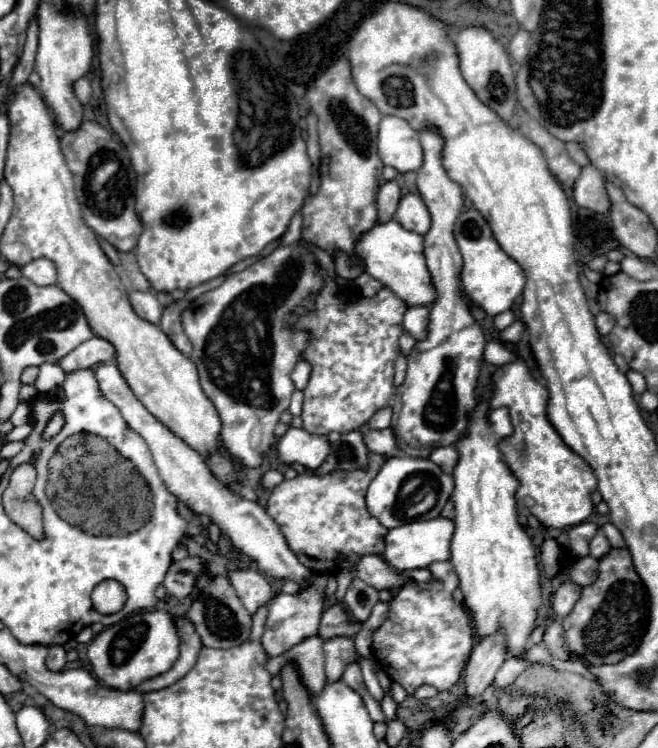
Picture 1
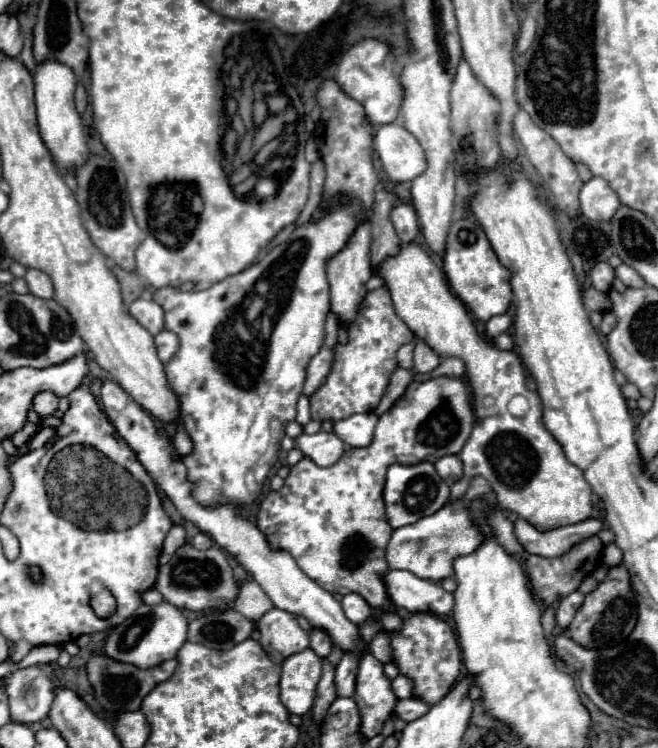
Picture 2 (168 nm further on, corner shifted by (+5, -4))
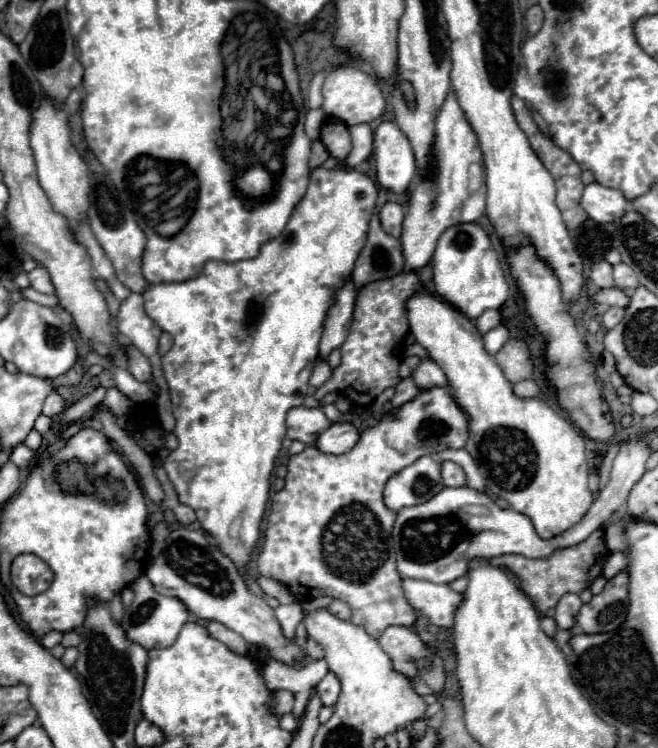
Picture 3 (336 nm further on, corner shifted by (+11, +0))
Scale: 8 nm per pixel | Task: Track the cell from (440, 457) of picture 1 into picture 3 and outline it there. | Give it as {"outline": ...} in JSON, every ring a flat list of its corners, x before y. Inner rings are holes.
{"outline":[[442,462,442,482,444,482,444,486,464,486,466,474,458,464]]}

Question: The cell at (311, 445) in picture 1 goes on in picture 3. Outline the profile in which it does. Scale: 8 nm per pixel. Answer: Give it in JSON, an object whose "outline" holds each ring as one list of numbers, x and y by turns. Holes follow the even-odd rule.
{"outline":[[336,422,316,440,316,448,326,454,344,454,350,452,360,440,360,430,348,422]]}

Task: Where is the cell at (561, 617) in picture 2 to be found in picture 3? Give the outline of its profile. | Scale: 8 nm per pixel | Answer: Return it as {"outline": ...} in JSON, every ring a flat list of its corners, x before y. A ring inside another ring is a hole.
{"outline":[[576,594,562,596,558,606,556,606,556,616,554,616,558,628,570,630,576,624,576,612,580,610,580,606,582,606,580,596,576,596]]}

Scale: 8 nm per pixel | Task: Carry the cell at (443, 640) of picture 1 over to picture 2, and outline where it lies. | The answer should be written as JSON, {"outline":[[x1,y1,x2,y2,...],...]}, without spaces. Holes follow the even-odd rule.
{"outline":[[414,612,402,622,398,632,390,632,390,648,392,648,392,662,398,666,400,674,408,676,414,682,414,696,436,704,460,676,462,668,462,652,454,630,446,620,434,616,430,612]]}

